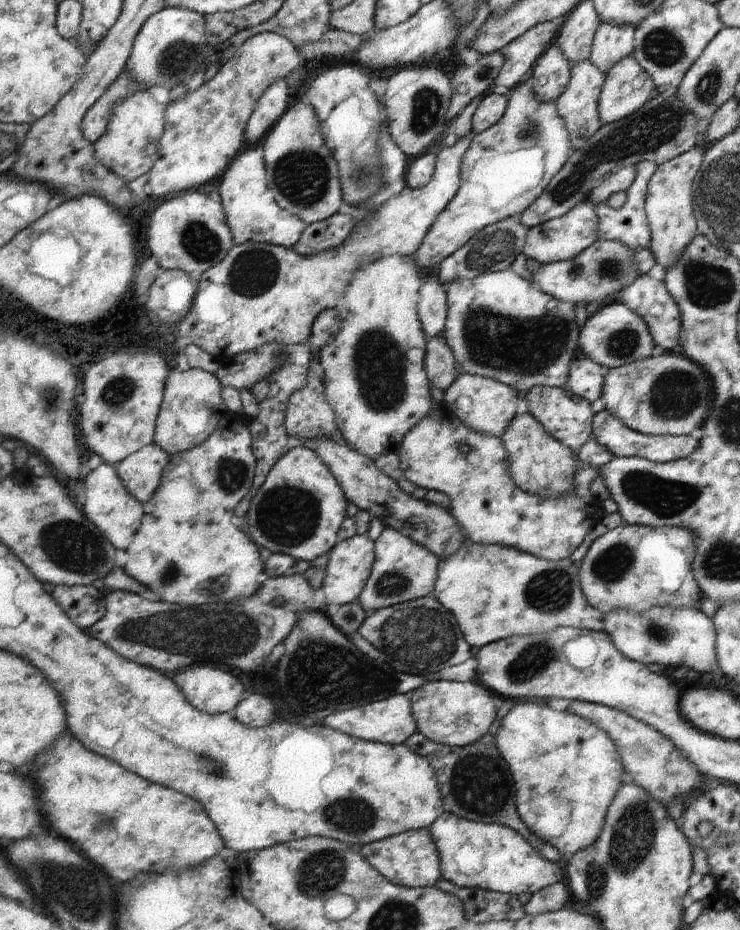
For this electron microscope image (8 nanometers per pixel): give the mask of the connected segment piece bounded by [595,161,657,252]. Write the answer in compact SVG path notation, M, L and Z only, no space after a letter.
M650 161L638 162L634 166L634 170L636 170L636 178L634 178L632 186L627 190L627 199L622 208L614 210L605 202L595 204L596 216L598 216L598 239L620 242L620 244L628 246L630 250L635 252L643 248L649 248L651 234L648 217L645 213L645 198L648 183L650 182L656 167L657 166Z

